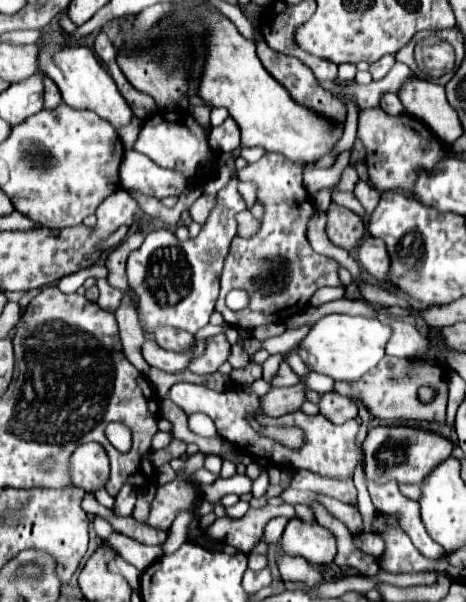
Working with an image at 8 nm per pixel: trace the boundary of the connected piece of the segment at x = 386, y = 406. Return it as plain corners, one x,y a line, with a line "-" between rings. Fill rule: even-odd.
386,356
360,384
336,384
336,392
348,398
362,398
364,406
370,410
374,418
380,418
384,422
396,422
396,420
436,420
444,422
446,420
446,400
448,400
448,382
446,382
446,372
440,372
434,364
424,364
416,376
408,378
408,364
404,364
404,358
392,358
-
420,386
430,386
436,390
436,396
432,402
420,402
418,398
418,388

